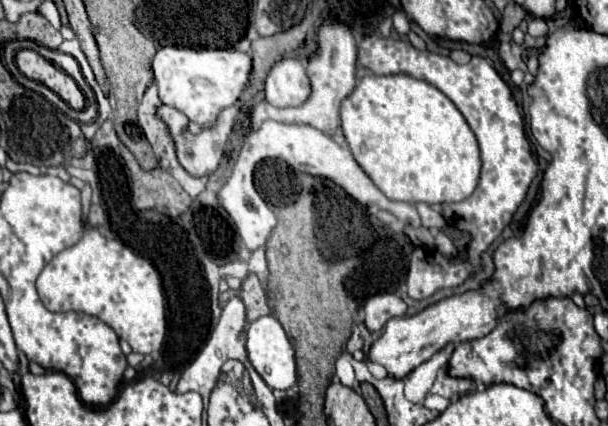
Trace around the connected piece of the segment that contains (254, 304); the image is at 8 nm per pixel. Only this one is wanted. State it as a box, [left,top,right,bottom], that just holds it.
[220,276,272,324]

